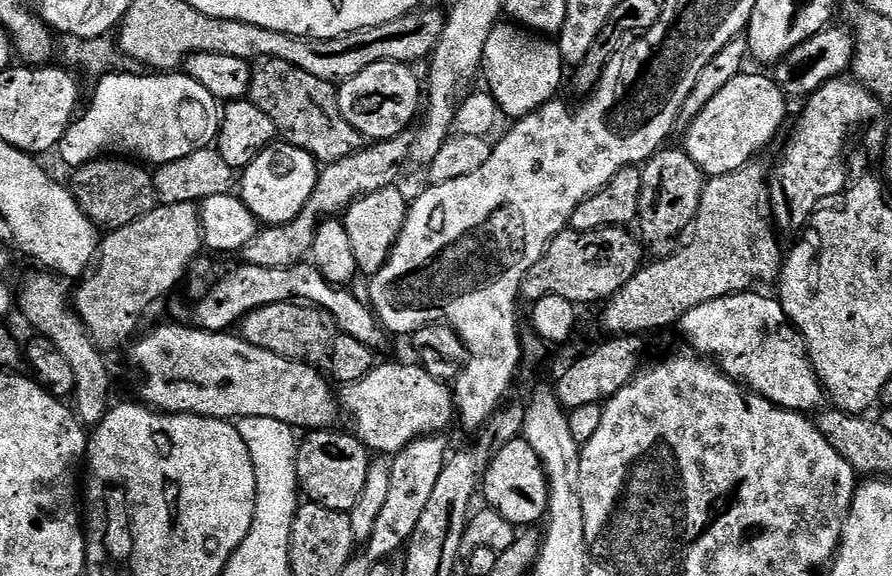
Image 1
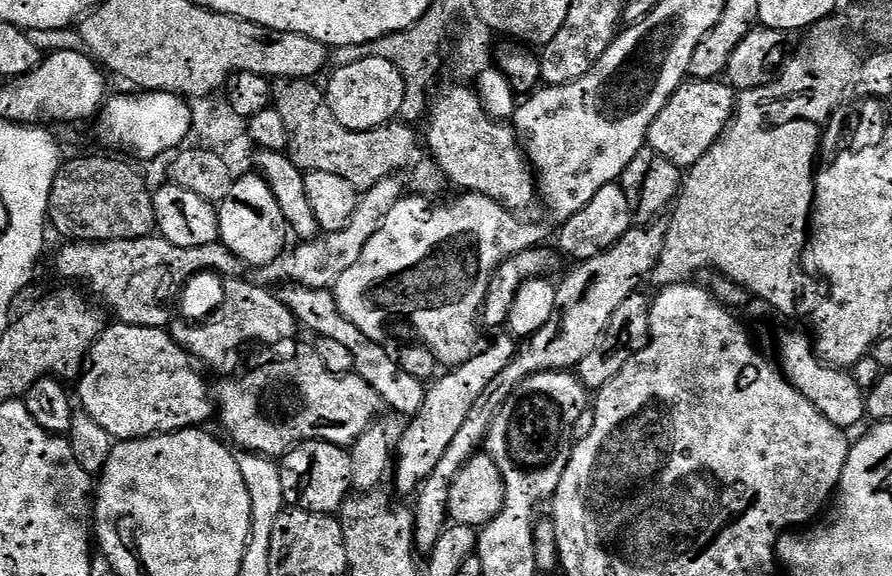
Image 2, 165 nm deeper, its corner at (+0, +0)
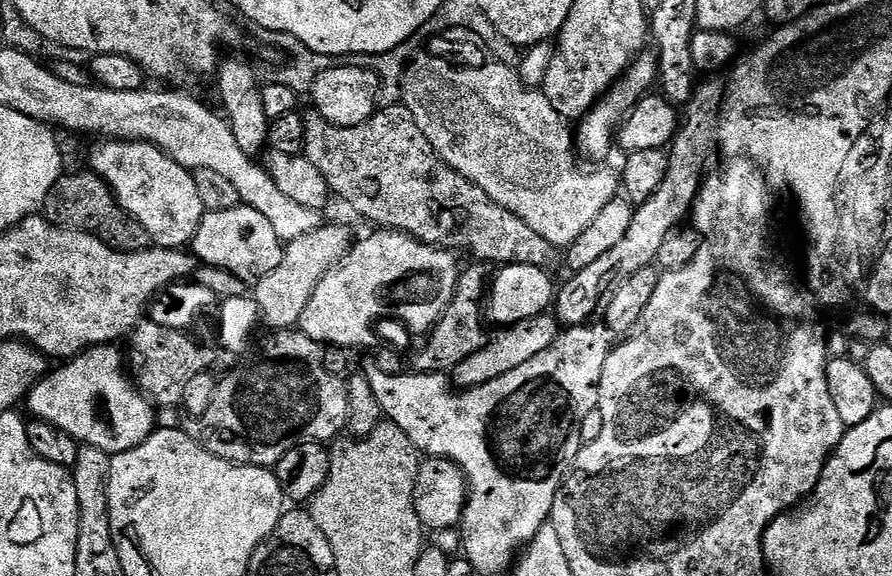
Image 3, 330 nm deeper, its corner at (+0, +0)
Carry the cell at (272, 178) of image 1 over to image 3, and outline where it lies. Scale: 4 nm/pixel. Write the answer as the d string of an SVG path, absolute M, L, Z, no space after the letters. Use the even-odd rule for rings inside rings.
M247 206L221 212L205 212L196 236L190 245L191 255L209 268L221 268L234 274L245 285L252 286L277 270L282 262L285 245L274 234L274 226L263 214Z

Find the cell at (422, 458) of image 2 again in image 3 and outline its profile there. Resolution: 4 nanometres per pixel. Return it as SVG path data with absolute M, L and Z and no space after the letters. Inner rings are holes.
M545 314L535 316L530 320L523 320L517 324L510 324L499 329L500 332L491 337L482 350L470 354L462 363L454 369L454 384L457 389L471 390L480 388L484 384L489 384L491 380L502 378L510 374L512 370L518 370L518 366L523 366L525 362L530 362L530 358L538 358L542 350L549 348L560 336L562 325L555 315Z

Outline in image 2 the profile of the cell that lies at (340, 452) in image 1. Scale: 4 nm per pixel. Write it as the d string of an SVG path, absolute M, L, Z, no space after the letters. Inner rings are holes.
M303 440L279 461L285 505L307 512L339 513L353 491L349 449L325 440Z

